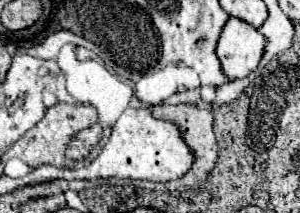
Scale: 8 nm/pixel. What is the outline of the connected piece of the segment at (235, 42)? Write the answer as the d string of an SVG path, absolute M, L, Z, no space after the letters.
M230 17L218 39L216 55L228 79L242 79L258 67L266 39L252 25Z

